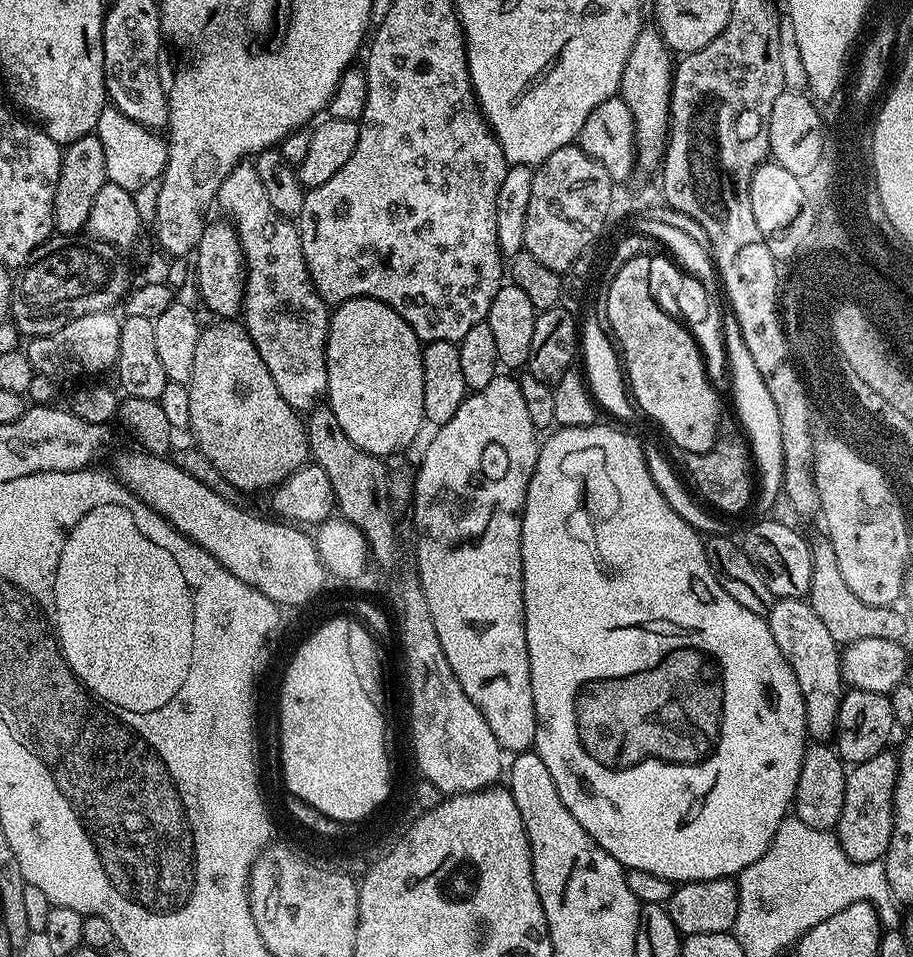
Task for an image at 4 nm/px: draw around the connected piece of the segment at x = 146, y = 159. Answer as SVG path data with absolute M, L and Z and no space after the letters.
M106 106L96 123L94 133L102 142L106 154L106 174L109 181L129 190L155 185L164 173L168 161L168 149L163 139L158 140L153 131L143 128L138 122L126 118L116 108Z

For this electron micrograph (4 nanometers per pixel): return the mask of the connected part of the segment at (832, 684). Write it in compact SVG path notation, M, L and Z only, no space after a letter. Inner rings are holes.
M780 598L773 603L767 617L770 626L770 634L774 634L774 642L778 650L782 650L782 658L792 667L794 678L798 684L798 690L802 692L804 703L804 727L807 735L813 741L824 742L833 735L836 724L837 708L840 705L842 695L842 681L840 679L840 653L837 642L830 638L826 626L822 626L814 610L808 605L804 598Z

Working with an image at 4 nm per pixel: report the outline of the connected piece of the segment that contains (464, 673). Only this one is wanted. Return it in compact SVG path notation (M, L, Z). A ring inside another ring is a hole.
M497 374L490 386L473 391L465 396L462 406L458 406L458 414L450 418L450 422L439 425L435 429L436 437L428 444L424 457L420 460L420 469L416 472L416 484L410 488L410 505L412 504L412 524L416 527L416 568L415 575L420 577L420 588L426 594L426 606L430 606L430 614L434 618L434 630L438 630L438 642L442 642L442 654L446 654L446 662L450 662L450 670L454 670L454 678L466 690L466 698L478 706L482 718L486 718L486 726L494 730L494 738L498 738L501 749L505 753L515 754L527 752L536 742L536 711L534 710L534 694L530 682L530 658L528 657L528 639L526 638L526 622L524 621L524 575L522 574L522 518L526 490L530 478L536 469L536 459L540 453L540 444L536 436L538 429L530 422L530 413L526 411L526 401L522 398L519 379L512 380L508 374Z

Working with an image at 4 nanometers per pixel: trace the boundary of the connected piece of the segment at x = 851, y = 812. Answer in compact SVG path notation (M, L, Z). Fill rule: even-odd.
M895 751L879 752L874 758L855 765L844 778L844 801L834 835L841 852L854 862L875 864L883 861L892 837L892 791L896 785Z

